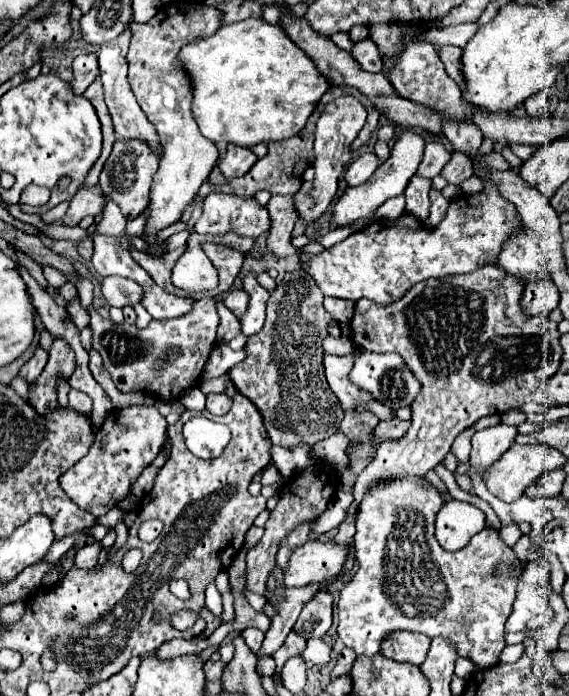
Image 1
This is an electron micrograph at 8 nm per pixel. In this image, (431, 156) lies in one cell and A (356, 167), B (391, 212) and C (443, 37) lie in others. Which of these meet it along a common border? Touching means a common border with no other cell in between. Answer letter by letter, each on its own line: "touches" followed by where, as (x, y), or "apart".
A: apart
B: apart
C: apart

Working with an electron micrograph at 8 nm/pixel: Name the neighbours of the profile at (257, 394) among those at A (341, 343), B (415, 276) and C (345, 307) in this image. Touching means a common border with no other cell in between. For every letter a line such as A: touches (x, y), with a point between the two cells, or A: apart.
A: touches (321, 342)
B: touches (314, 281)
C: touches (325, 308)

